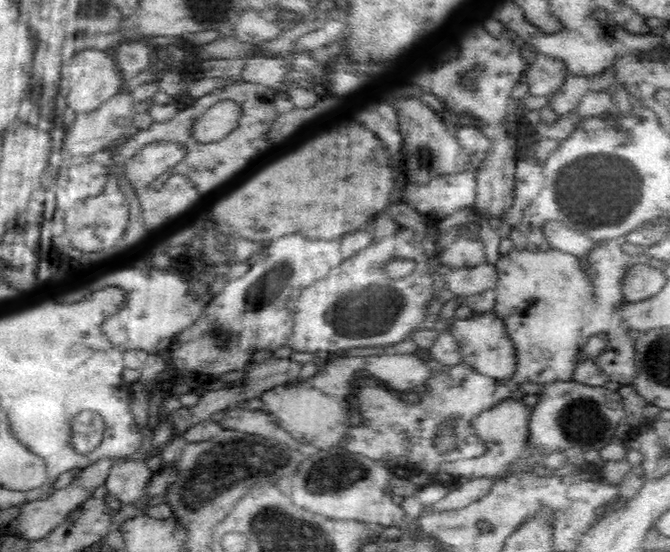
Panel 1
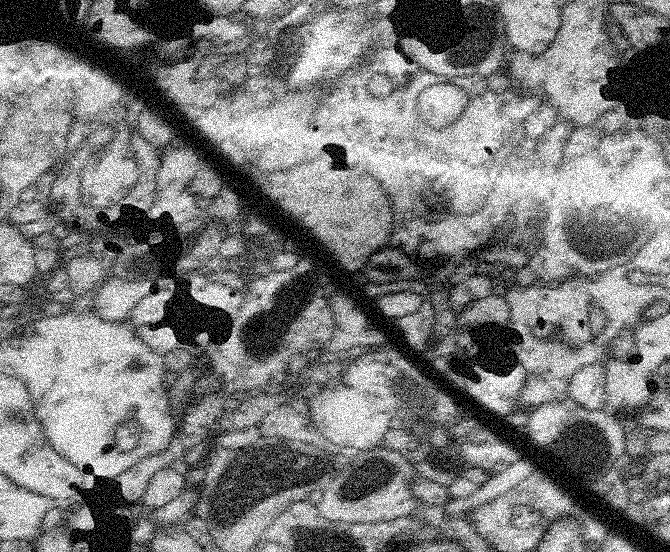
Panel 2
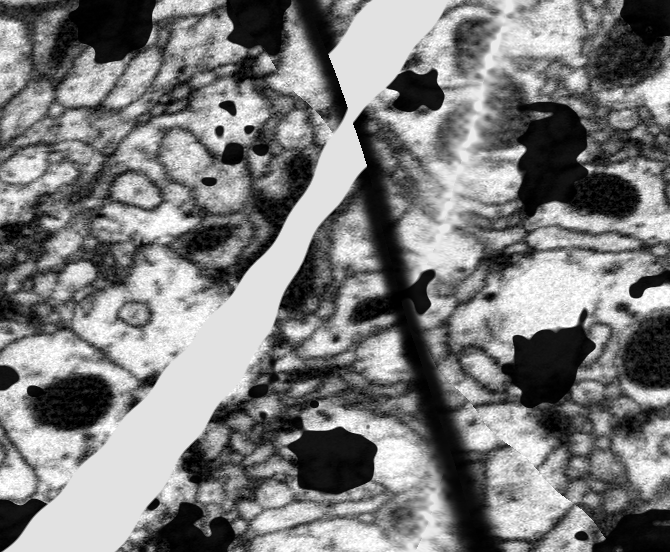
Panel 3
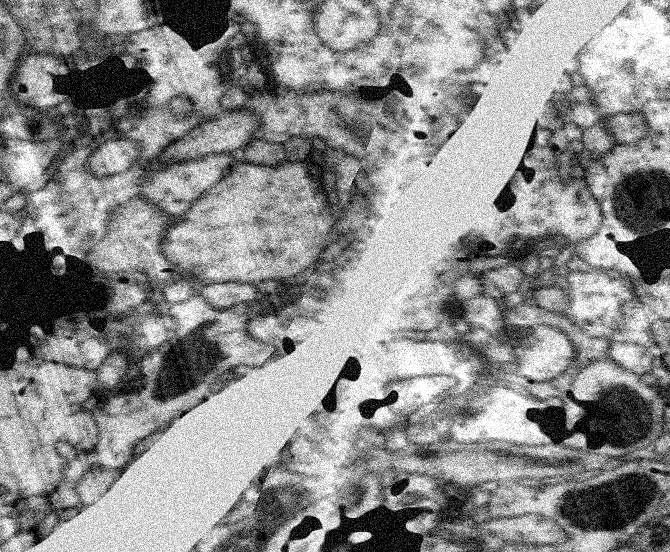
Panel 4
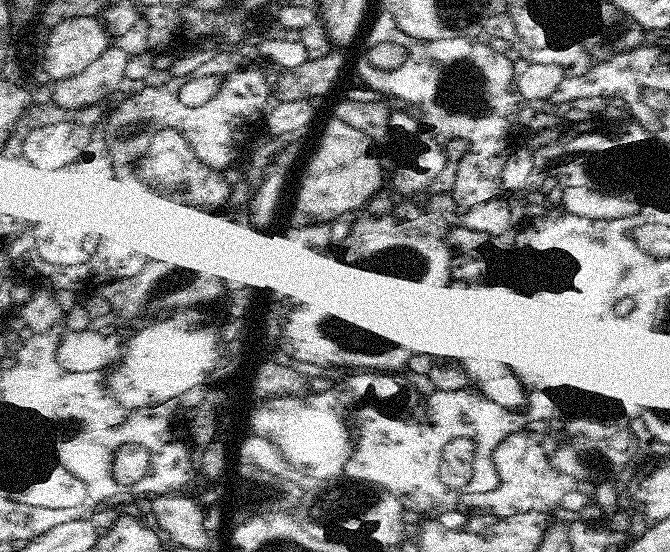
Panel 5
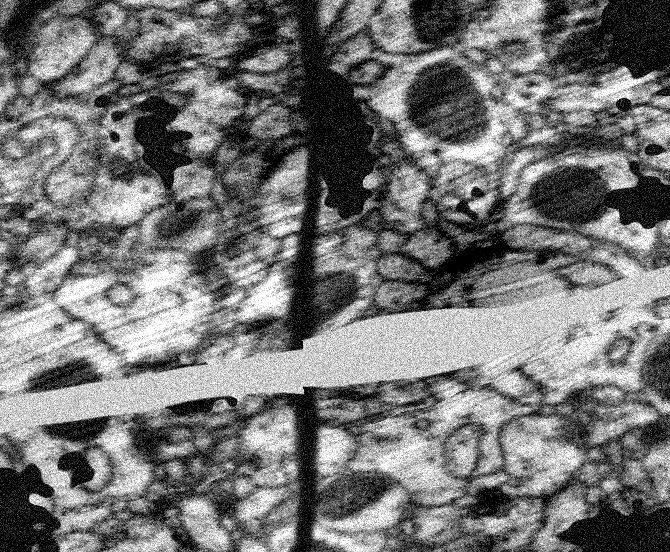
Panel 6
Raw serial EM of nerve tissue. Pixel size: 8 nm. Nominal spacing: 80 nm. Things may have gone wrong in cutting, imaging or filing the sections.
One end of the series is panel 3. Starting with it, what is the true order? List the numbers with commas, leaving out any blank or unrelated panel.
3, 6, 5, 1, 2, 4

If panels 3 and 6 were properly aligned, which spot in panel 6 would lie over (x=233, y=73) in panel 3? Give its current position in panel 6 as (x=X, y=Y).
(x=210, y=70)

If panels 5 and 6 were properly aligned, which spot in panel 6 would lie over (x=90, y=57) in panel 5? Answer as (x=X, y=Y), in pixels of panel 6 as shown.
(x=77, y=58)

